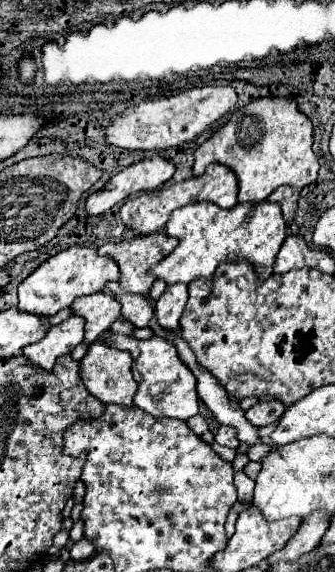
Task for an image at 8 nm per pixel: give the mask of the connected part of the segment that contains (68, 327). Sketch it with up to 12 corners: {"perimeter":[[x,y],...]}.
{"perimeter":[[82,316],[52,326],[40,342],[26,346],[34,366],[52,370],[84,338]]}

